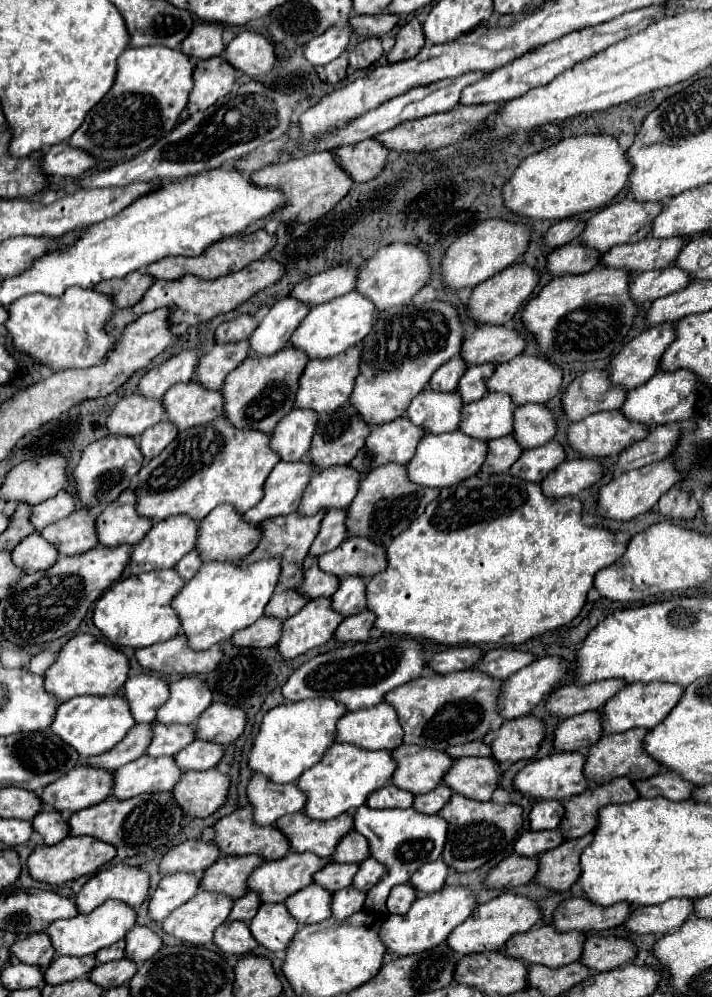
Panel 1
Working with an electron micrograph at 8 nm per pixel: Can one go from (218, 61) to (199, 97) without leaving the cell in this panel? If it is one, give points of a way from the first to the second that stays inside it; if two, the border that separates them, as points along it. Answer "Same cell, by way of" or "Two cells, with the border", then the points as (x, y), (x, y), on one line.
Same cell, by way of (211, 79)

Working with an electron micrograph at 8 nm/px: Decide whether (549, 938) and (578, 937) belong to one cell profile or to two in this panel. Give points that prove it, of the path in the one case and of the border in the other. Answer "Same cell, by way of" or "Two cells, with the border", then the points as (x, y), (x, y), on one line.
Same cell, by way of (563, 938)

